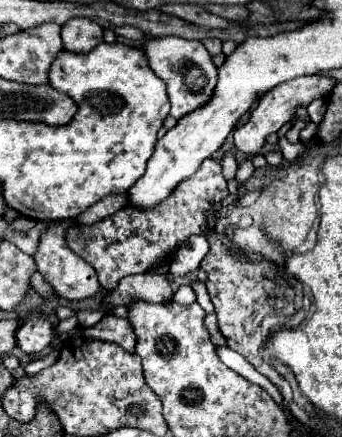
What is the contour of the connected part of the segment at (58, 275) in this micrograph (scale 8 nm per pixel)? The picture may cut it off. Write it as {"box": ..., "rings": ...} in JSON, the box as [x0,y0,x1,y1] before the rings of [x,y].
{"box":[33,224,101,300],"rings":[[[55,224],[51,228],[47,228],[47,232],[43,232],[43,240],[39,242],[39,250],[33,256],[37,270],[43,272],[43,276],[47,276],[47,282],[55,288],[55,292],[59,292],[59,298],[63,300],[83,300],[89,296],[95,296],[101,290],[101,284],[97,280],[97,272],[93,270],[91,264],[87,264],[83,258],[79,258],[67,244],[65,240],[65,232],[67,232],[69,224]]]}

